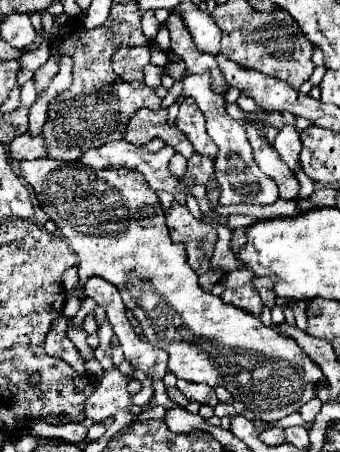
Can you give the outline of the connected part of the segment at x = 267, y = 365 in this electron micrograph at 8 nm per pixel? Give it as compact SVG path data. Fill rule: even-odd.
M53 159L23 161L19 163L19 169L25 181L33 187L41 209L57 223L69 247L79 257L79 283L85 285L91 275L99 275L113 283L127 309L133 311L143 327L143 335L149 343L155 343L155 347L169 355L167 367L177 379L207 383L211 387L221 385L263 421L283 419L317 395L317 385L323 379L323 373L293 339L279 335L273 327L265 327L259 317L225 305L219 297L205 293L199 287L197 273L187 262L185 246L171 240L159 197L147 187L147 181L141 175L119 169L91 169L81 163Z

